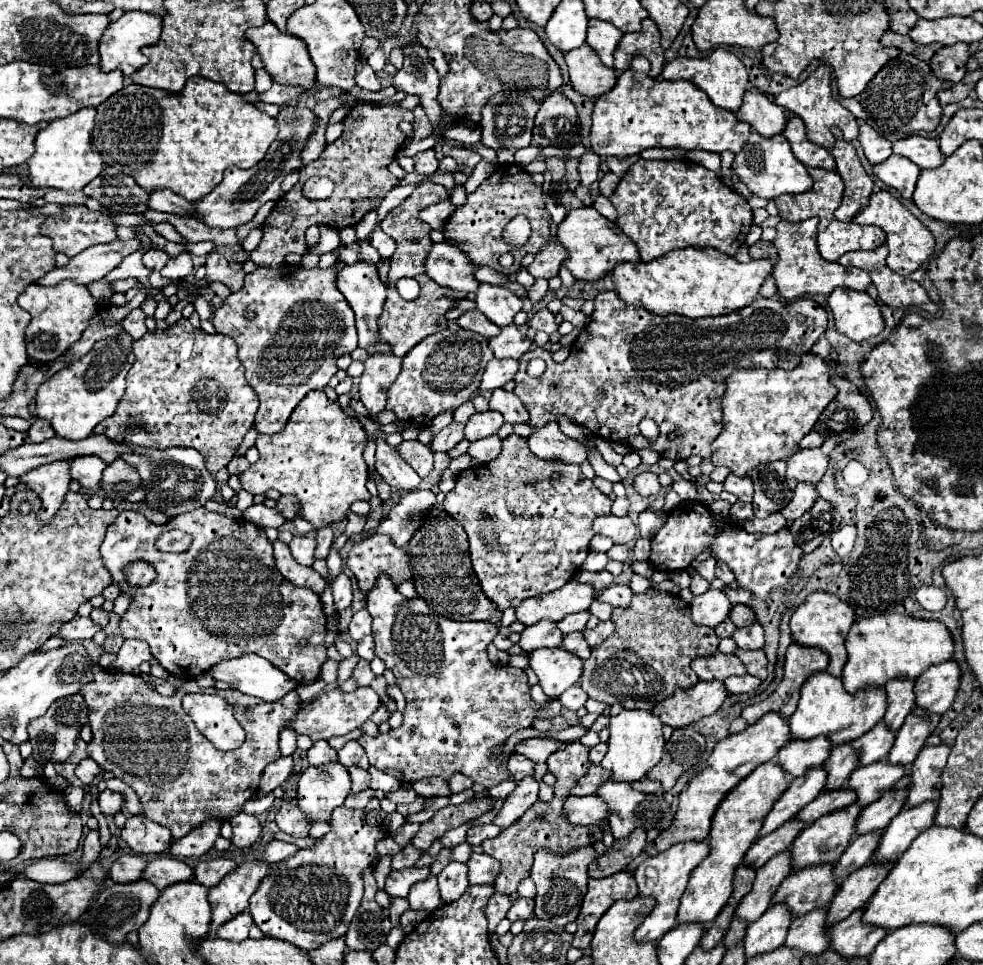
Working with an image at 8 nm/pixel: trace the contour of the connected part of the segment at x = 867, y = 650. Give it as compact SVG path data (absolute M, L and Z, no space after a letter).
M876 615L858 619L846 635L848 661L842 671L844 689L854 695L866 687L884 687L890 679L920 677L928 667L944 663L954 653L950 631L940 621L924 621L908 615Z

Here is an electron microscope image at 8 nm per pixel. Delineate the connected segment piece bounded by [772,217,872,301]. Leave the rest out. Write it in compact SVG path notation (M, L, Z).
M810 217L806 221L800 223L790 223L790 221L780 221L776 231L776 239L774 245L778 249L778 263L774 265L774 279L776 279L776 287L782 299L786 301L794 301L800 299L804 295L830 295L836 287L848 287L854 291L866 291L866 287L872 283L870 275L862 269L854 269L854 267L844 267L840 263L830 263L826 259L822 259L822 255L818 253L818 245L816 245L816 237L818 237L818 217Z

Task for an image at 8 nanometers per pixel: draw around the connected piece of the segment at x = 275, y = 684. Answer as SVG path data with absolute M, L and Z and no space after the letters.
M256 653L224 659L212 665L208 675L230 683L232 689L260 697L264 701L276 701L288 691L296 689L296 683L288 675L280 673L280 669Z

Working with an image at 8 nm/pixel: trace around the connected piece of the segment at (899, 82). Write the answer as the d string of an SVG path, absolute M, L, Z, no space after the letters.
M900 53L896 59L890 59L870 81L870 85L858 95L858 103L866 111L866 123L874 127L880 135L890 141L904 139L914 131L934 131L942 117L942 107L936 99L936 91L948 89L952 83L938 79L926 61L916 59L914 55Z

